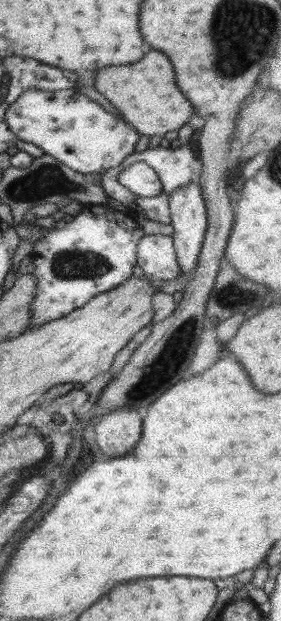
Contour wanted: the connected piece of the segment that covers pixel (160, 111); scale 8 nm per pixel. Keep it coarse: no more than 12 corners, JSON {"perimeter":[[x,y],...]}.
{"perimeter":[[163,52],[99,70],[96,90],[139,134],[195,115]]}

